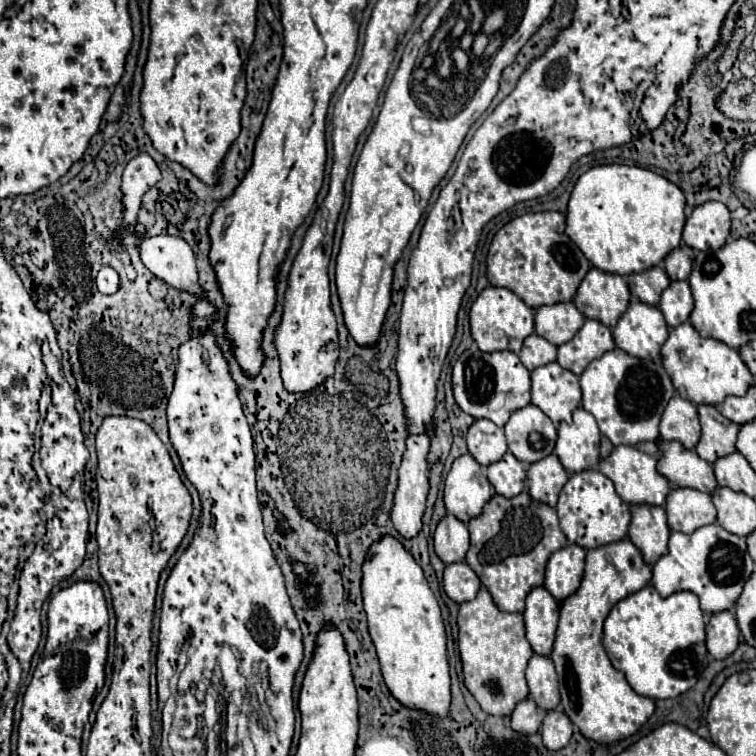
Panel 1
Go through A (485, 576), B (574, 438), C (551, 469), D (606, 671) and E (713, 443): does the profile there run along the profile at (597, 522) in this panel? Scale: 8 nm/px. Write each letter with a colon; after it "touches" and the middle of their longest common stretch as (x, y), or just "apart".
A: touches (559, 526)
B: touches (583, 470)
C: touches (561, 490)
D: touches (607, 543)
E: apart

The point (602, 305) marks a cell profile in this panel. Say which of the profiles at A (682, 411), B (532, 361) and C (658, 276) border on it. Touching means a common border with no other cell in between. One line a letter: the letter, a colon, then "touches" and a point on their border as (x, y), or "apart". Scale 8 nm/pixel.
A: apart
B: apart
C: touches (628, 287)

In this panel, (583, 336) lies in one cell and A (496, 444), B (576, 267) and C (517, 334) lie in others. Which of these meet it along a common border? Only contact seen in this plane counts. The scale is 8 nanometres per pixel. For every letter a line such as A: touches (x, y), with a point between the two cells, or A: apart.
A: apart
B: apart
C: apart

